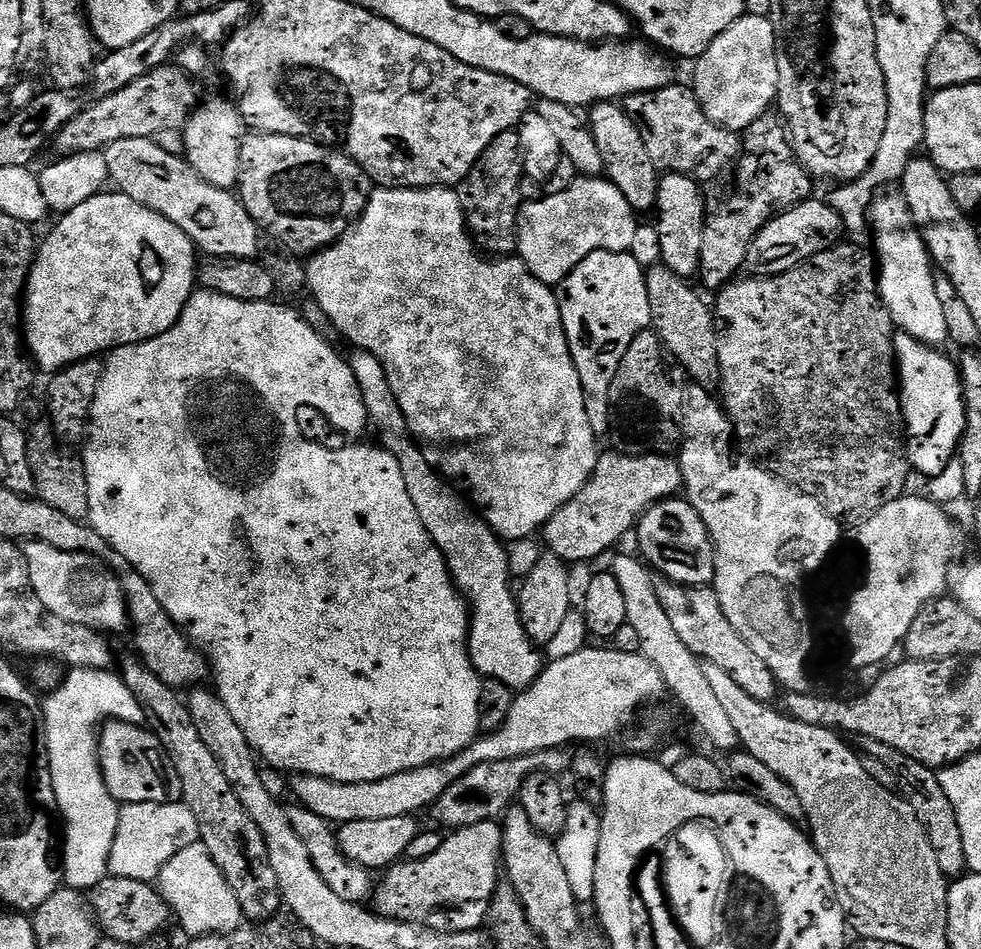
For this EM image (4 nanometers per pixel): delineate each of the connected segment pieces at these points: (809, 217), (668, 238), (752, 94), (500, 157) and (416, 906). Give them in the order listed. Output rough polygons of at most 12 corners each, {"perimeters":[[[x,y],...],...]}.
{"perimeters":[[[809,198],[748,247],[753,277],[794,270],[841,243],[842,218]],[[686,174],[659,177],[659,259],[674,274],[700,270],[704,192]],[[743,15],[694,61],[690,87],[743,134],[777,103],[771,19]],[[519,131],[498,134],[458,186],[469,233],[517,251]],[[497,821],[449,831],[379,877],[374,911],[483,929],[502,880]]]}

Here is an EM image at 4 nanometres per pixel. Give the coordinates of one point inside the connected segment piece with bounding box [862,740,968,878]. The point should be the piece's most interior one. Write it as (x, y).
(921, 788)

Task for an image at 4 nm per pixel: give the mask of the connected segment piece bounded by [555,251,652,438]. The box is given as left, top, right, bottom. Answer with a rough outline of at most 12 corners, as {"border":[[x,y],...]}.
{"border":[[595,252],[555,289],[597,438],[652,328],[645,265]]}

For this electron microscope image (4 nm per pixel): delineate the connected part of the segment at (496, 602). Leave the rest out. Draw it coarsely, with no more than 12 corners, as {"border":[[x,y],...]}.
{"border":[[350,356],[379,447],[470,605],[481,677],[532,687],[508,548],[426,462],[382,362]]}

